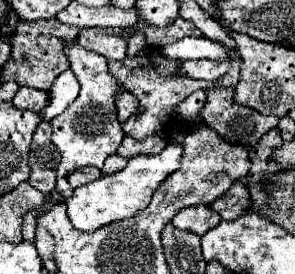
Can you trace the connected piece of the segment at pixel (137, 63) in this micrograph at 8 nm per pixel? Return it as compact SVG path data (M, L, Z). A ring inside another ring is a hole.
M152 48L152 54L138 54L136 58L126 58L126 60L110 60L110 72L112 76L118 76L118 80L124 84L124 88L128 88L128 92L132 92L138 100L140 100L140 114L134 114L128 118L128 122L124 122L124 132L128 136L132 136L134 140L146 140L152 134L162 132L164 124L168 122L168 118L172 116L174 108L188 98L192 92L196 92L198 88L210 90L216 86L224 86L224 88L236 88L238 80L240 80L240 56L238 52L231 52L232 66L226 72L224 78L216 80L214 84L208 82L200 82L200 80L192 80L192 78L178 78L174 76L176 68L178 68L178 60L168 60L164 56L160 56L160 52L156 52L156 48Z

